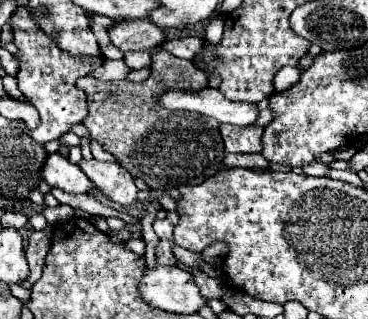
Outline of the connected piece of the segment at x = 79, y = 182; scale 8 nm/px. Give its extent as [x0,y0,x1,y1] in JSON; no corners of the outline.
[42,154,96,194]

